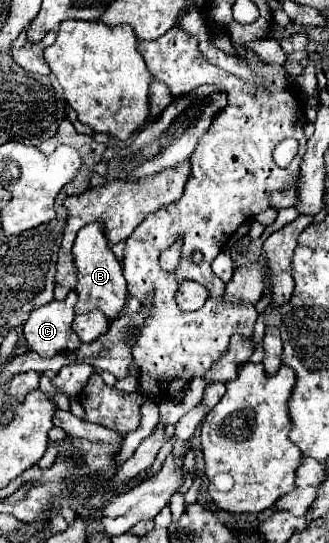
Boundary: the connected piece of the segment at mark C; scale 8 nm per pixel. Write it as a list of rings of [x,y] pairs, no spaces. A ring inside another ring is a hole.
[[[70,291],[64,301],[50,301],[48,305],[34,309],[22,327],[28,349],[40,357],[54,357],[56,353],[72,351],[80,347],[80,339],[72,331],[76,291]]]

